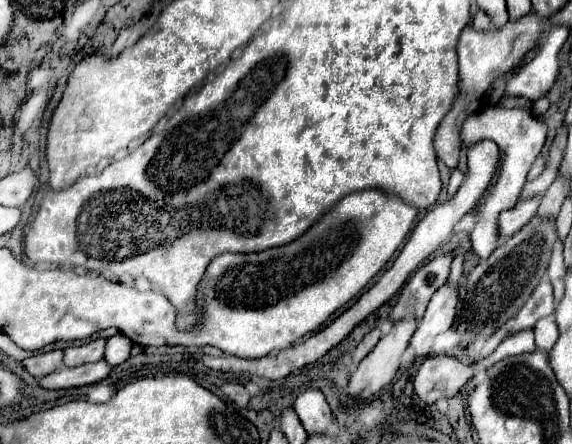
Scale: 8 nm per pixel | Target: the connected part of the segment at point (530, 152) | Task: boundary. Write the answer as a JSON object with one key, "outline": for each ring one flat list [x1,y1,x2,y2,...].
{"outline":[[496,105,487,106,482,110,470,115,464,121,464,135,462,135,464,143,476,143,480,139,490,139,498,145,500,153,502,153,502,163,500,163,500,175,498,181,494,183,492,191,484,197,484,201,478,205,478,221,474,225,474,229,470,231,470,247,472,251,482,257,488,259,488,255,498,247,498,239,496,239,496,219,500,215,500,211,510,209,518,203,520,191,524,187,526,175,534,163,534,159,540,155,544,141,546,141,546,123,536,119,530,111,526,109,502,109]]}

